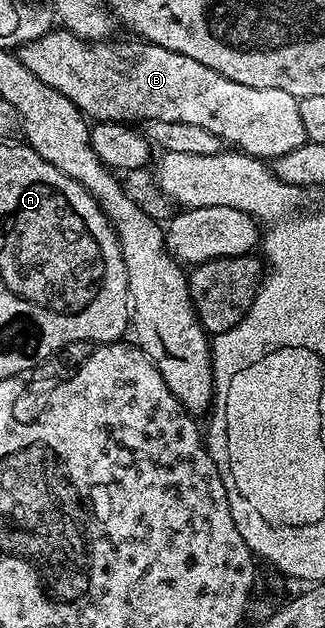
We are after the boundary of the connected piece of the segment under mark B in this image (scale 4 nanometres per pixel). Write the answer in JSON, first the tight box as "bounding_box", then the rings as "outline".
{"bounding_box":[16,28,308,160],"outline":[[[55,28],[44,37],[17,47],[16,53],[28,72],[44,80],[48,88],[56,88],[56,92],[72,100],[74,107],[90,120],[125,124],[172,120],[196,124],[199,128],[208,128],[208,132],[216,132],[223,143],[230,145],[231,142],[234,145],[231,147],[251,154],[256,160],[279,158],[284,156],[284,152],[292,152],[308,141],[304,120],[300,118],[298,99],[288,92],[280,92],[280,88],[248,88],[248,84],[236,84],[236,80],[228,80],[228,76],[220,76],[220,72],[180,52],[151,46],[142,40],[134,40],[131,46],[122,46],[119,50],[112,43],[110,40],[87,41],[76,37],[71,30]]]}

